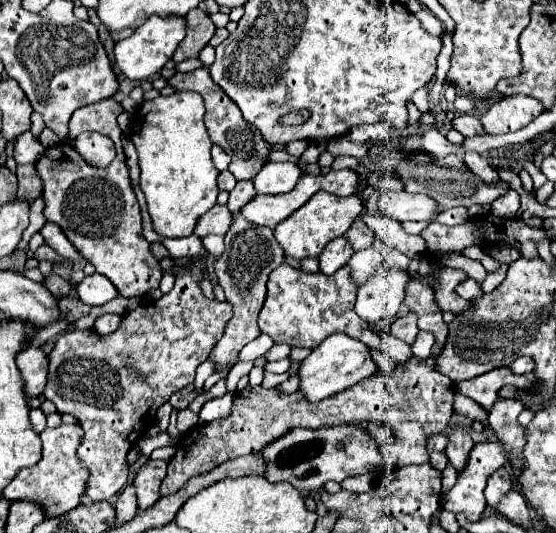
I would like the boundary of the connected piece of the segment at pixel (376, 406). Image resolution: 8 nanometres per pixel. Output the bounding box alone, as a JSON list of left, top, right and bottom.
[160,278,454,496]

